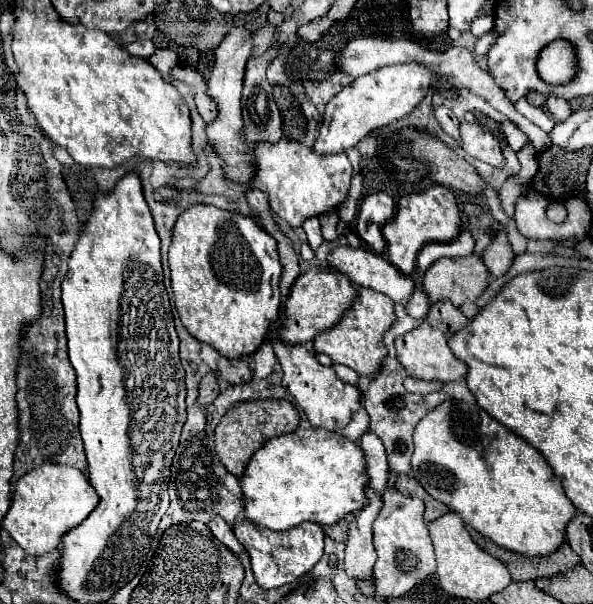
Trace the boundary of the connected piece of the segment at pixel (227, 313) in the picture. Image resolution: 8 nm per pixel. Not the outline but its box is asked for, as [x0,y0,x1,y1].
[169,204,281,360]

